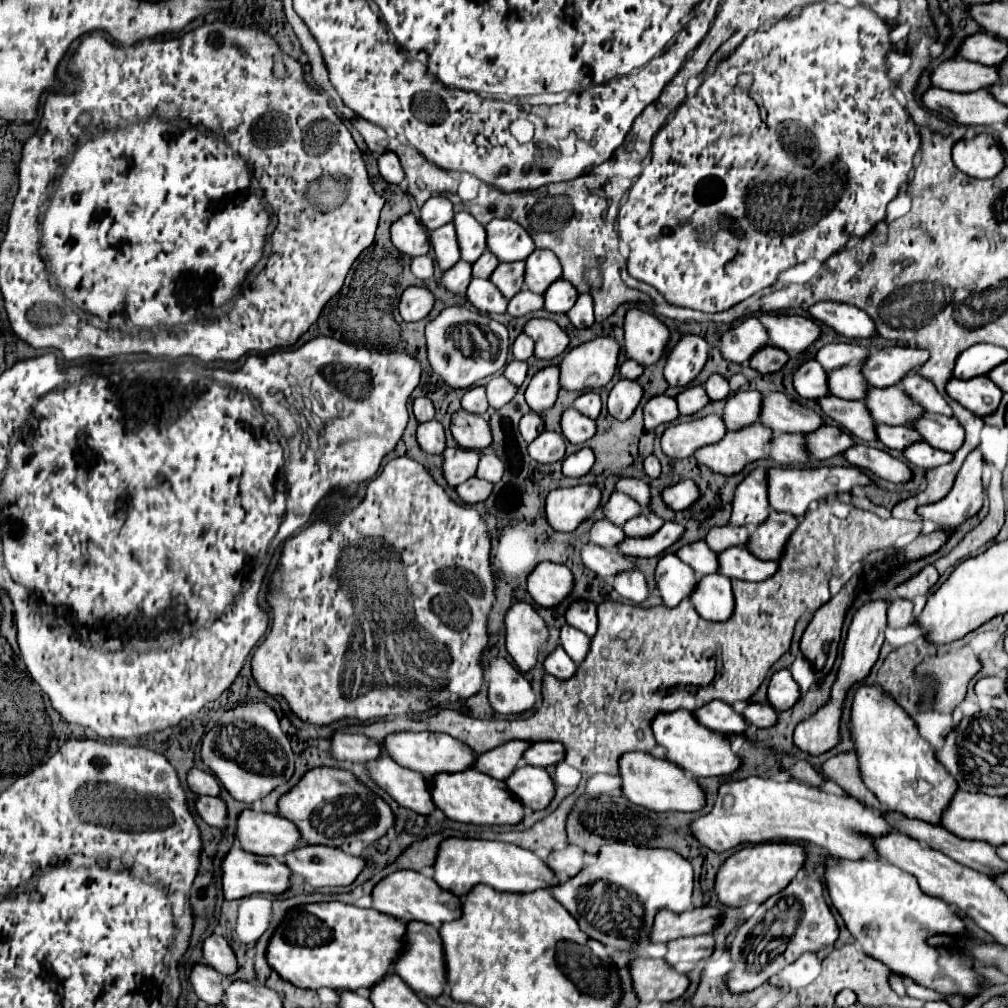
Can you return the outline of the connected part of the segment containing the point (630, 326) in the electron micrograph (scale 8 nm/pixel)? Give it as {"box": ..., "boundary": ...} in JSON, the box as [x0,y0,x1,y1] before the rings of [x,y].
{"box":[624,308,670,366],"boundary":[[[630,308],[624,318],[624,352],[630,360],[652,366],[660,360],[670,338],[668,328],[652,314]]]}

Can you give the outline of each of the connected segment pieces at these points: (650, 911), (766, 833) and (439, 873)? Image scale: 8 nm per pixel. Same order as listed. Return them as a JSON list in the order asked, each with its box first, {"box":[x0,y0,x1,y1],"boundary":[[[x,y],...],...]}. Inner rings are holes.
[{"box":[548,842,692,948],"boundary":[[[610,842],[598,850],[594,864],[588,864],[586,868],[582,868],[582,872],[578,872],[578,876],[572,876],[570,880],[560,882],[548,890],[576,918],[582,932],[586,932],[590,938],[596,938],[602,944],[618,948],[620,944],[644,942],[650,934],[652,918],[658,910],[688,910],[692,900],[692,884],[692,866],[686,858],[678,856],[676,852],[666,848],[638,848],[626,842]]]},{"box":[690,776,890,860],"boundary":[[[750,776],[744,780],[722,784],[716,796],[718,798],[710,814],[704,814],[690,824],[690,834],[712,852],[726,852],[740,844],[790,840],[812,842],[832,856],[858,860],[874,852],[870,848],[870,842],[860,838],[858,832],[872,836],[890,832],[886,822],[874,810],[858,804],[858,800],[850,796],[826,794],[794,780],[776,782]],[[726,796],[732,796],[732,804],[724,802]]]},{"box":[434,838,554,898],"boundary":[[[446,838],[438,844],[434,860],[434,882],[458,898],[466,896],[474,884],[486,884],[500,892],[532,892],[554,884],[552,870],[530,850],[516,848],[506,842],[474,840],[474,838]]]}]

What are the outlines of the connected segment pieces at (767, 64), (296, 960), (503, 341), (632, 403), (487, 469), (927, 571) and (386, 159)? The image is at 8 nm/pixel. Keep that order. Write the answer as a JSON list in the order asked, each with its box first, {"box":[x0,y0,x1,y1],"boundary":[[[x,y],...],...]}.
[{"box":[618,2,920,312],"boundary":[[[828,2],[810,4],[798,18],[780,20],[770,30],[758,30],[746,36],[734,54],[726,62],[720,62],[710,76],[706,76],[698,88],[698,94],[676,108],[674,116],[656,132],[652,140],[650,164],[646,164],[644,172],[630,188],[628,200],[622,204],[618,214],[620,240],[630,248],[628,274],[654,286],[666,302],[674,306],[700,312],[720,312],[774,284],[776,276],[794,264],[806,262],[808,258],[816,258],[820,262],[828,260],[828,256],[846,246],[850,236],[864,236],[874,224],[882,222],[886,218],[886,204],[898,194],[900,186],[908,182],[912,160],[920,146],[920,134],[914,122],[910,122],[906,110],[890,92],[892,80],[886,76],[882,62],[890,48],[892,42],[884,20],[860,4],[854,8]]]},{"box":[266,902,406,990],"boundary":[[[318,902],[318,904],[304,904],[286,912],[282,922],[276,926],[268,948],[266,960],[270,968],[274,968],[284,980],[292,982],[298,988],[312,988],[318,990],[322,986],[332,990],[356,990],[356,988],[370,988],[382,980],[384,974],[390,972],[392,960],[398,956],[404,944],[406,924],[402,920],[394,920],[376,910],[364,910],[352,904],[342,902]]]},{"box":[426,306,508,388],"boundary":[[[464,306],[444,308],[428,322],[426,342],[432,370],[452,388],[470,388],[478,380],[500,372],[508,356],[508,330],[486,314],[470,312]]]},{"box":[608,380,644,420],"boundary":[[[618,380],[608,394],[608,412],[616,420],[626,420],[636,410],[644,390],[636,380]]]},{"box":[476,454,504,484],"boundary":[[[482,454],[480,456],[476,478],[482,478],[482,480],[488,480],[494,484],[502,478],[502,474],[504,474],[504,464],[498,456],[494,456],[494,454]]]},{"box":[894,564,938,600],"boundary":[[[928,564],[926,568],[922,568],[922,570],[920,570],[916,576],[912,576],[910,580],[898,584],[898,586],[894,588],[894,596],[908,598],[908,600],[912,600],[912,598],[918,596],[918,594],[926,596],[936,582],[938,582],[938,570],[934,568],[934,564]]]},{"box":[378,150,404,184],"boundary":[[[386,150],[386,152],[382,152],[378,156],[378,168],[380,168],[380,176],[386,182],[400,184],[404,180],[404,172],[402,172],[400,160],[398,160],[398,156],[392,150]]]}]

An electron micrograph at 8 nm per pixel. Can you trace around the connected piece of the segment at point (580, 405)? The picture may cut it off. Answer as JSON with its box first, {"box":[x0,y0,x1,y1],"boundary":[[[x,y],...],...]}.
{"box":[574,392,602,418],"boundary":[[[584,392],[574,400],[574,408],[588,418],[598,418],[600,408],[602,408],[600,396],[596,392]]]}

